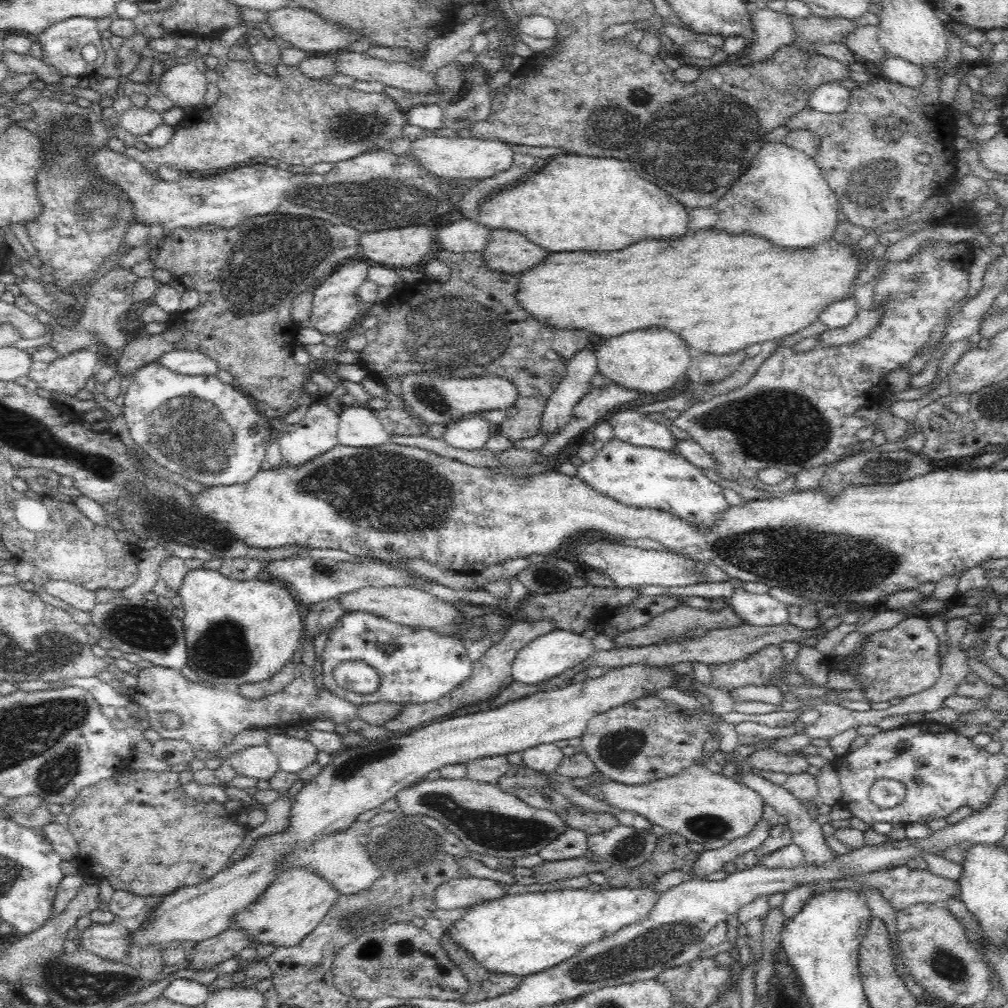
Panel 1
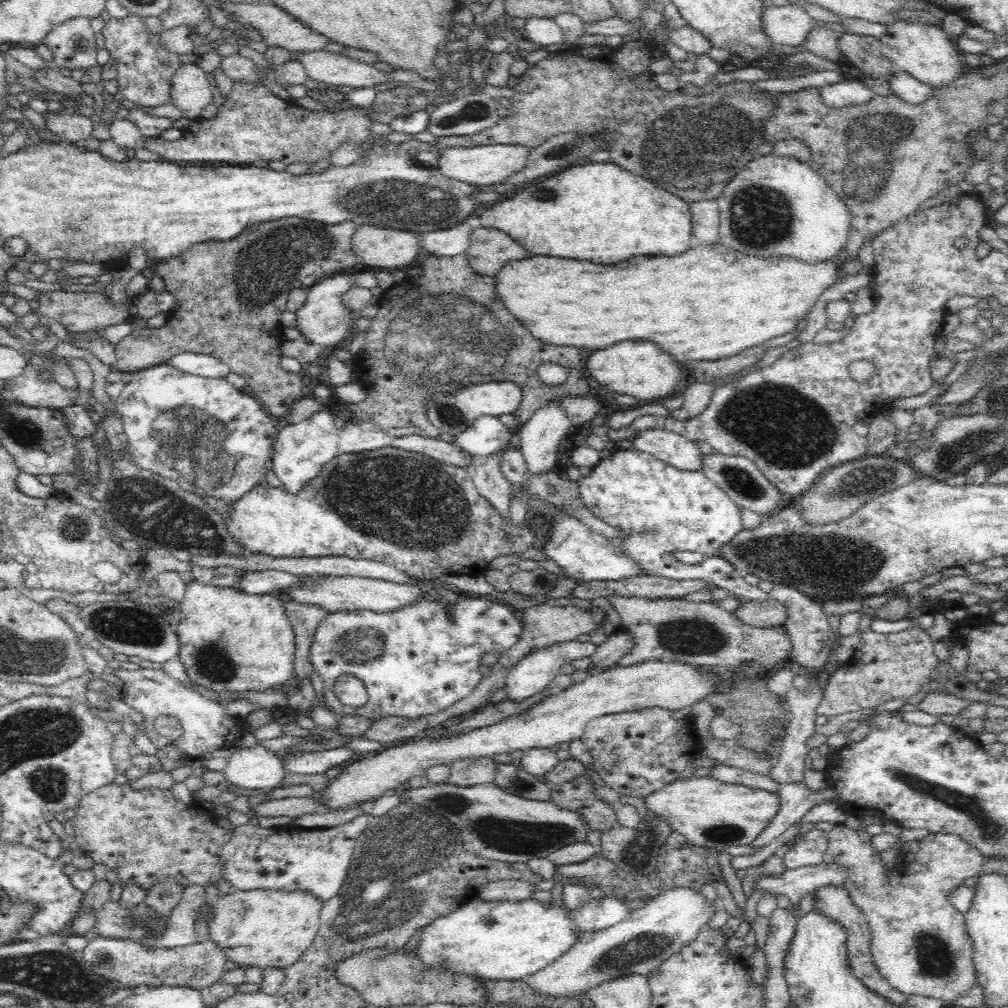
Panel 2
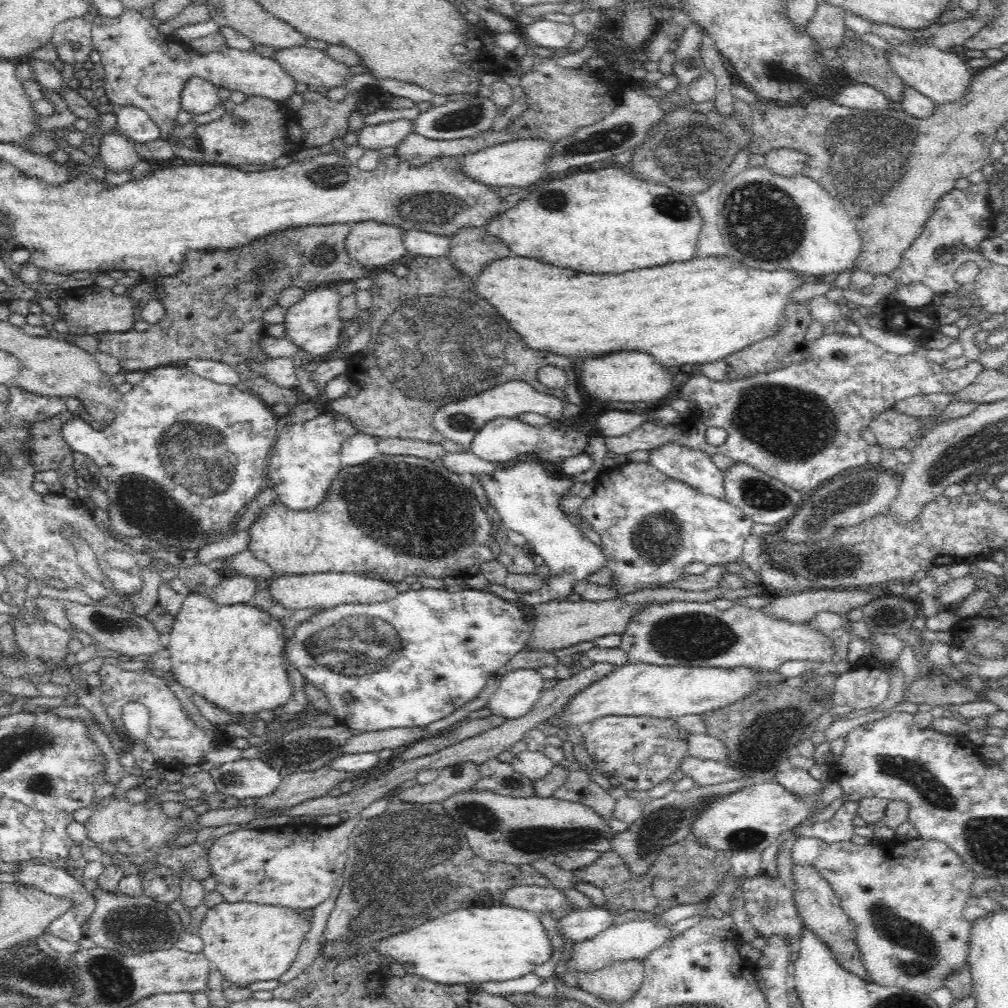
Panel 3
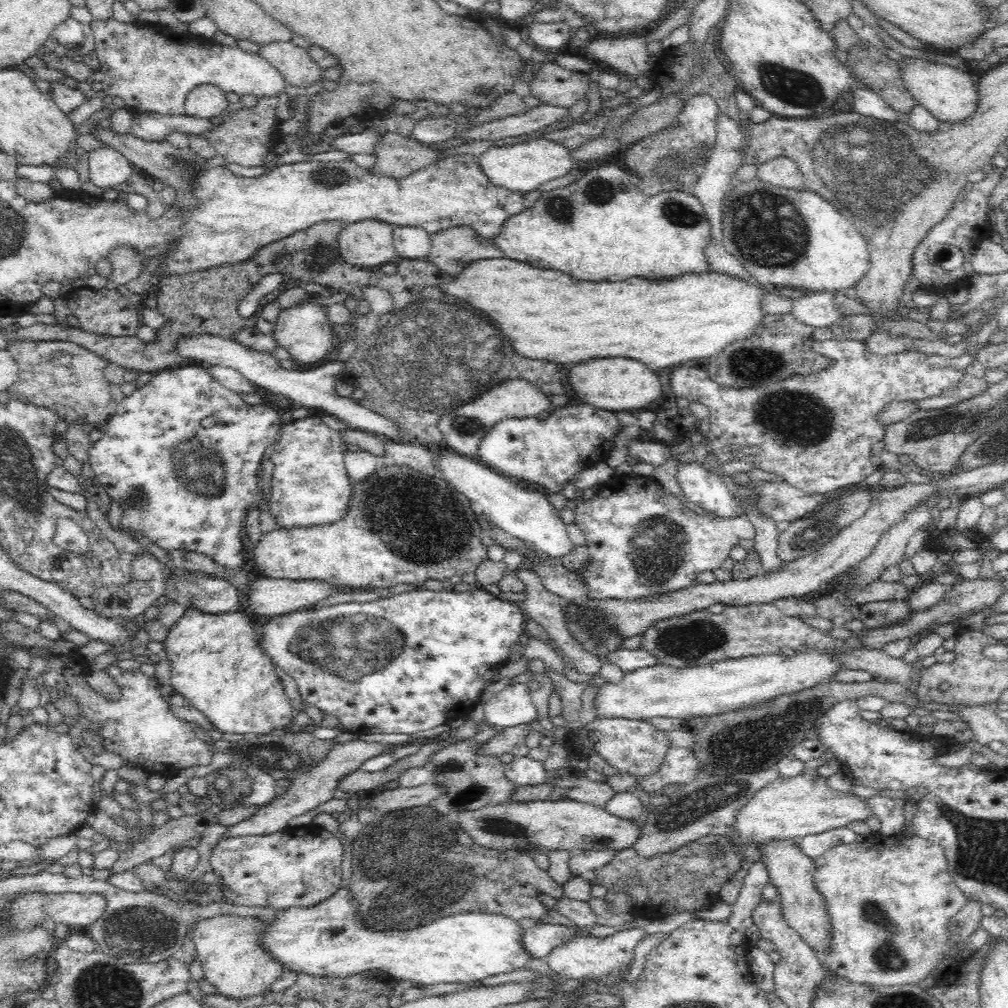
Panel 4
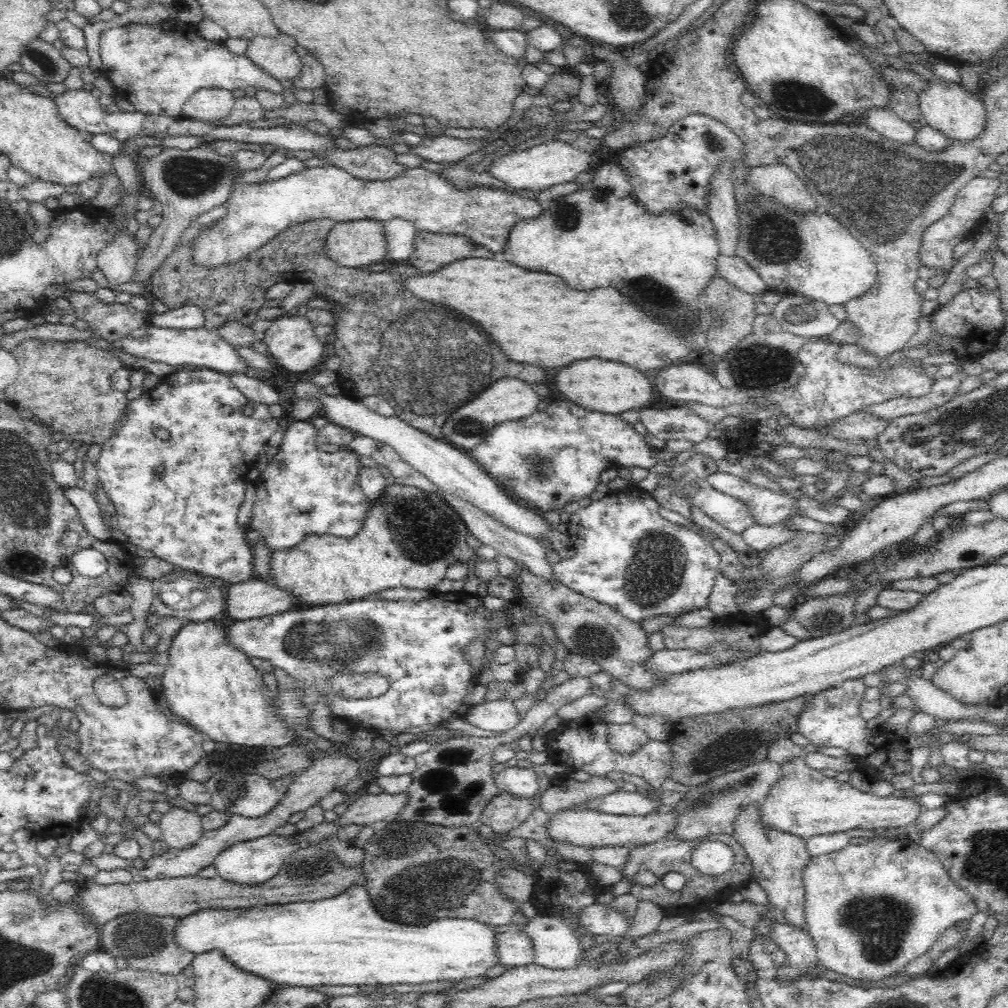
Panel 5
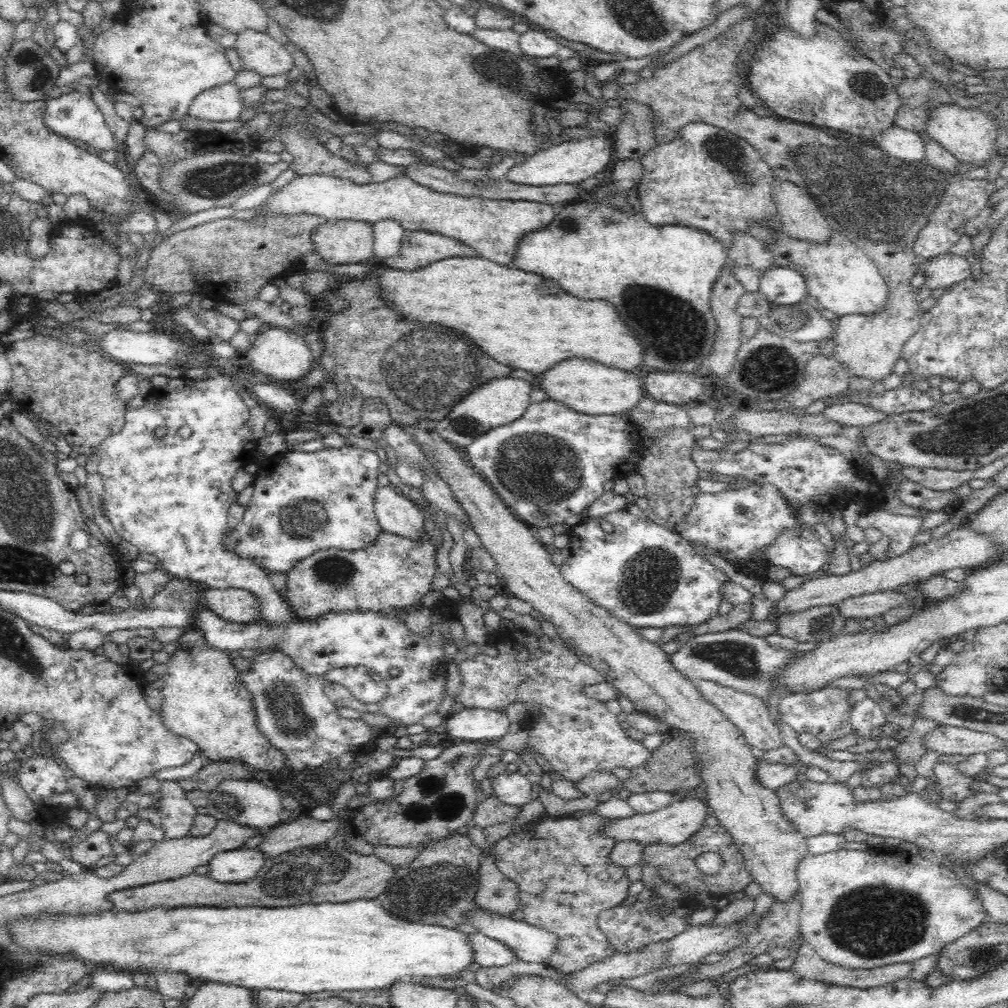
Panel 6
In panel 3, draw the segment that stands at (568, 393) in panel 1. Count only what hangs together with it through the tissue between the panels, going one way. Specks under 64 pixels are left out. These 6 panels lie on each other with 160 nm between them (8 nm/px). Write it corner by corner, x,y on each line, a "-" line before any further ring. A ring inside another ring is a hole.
534,457
515,461
492,474
479,473
479,478
487,500
500,515
503,526
525,536
529,550
542,556
544,564
550,569
546,588
521,593
519,605
526,609
542,602
566,600
578,582
591,579
597,570
607,567
607,558
600,545
588,539
576,524
571,523
566,512
558,504
558,496
572,486
572,480
556,476
548,464

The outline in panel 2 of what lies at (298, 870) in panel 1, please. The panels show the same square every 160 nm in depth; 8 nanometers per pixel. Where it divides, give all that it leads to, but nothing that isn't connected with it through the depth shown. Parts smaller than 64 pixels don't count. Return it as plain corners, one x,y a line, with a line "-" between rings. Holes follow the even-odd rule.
209,884
206,889
206,902
212,904
214,918
210,922
210,939
221,946
228,959
237,962
241,968
244,966
258,966
266,968
284,968
290,966
300,958
302,952
312,944
320,929
320,914
324,906
324,900
318,898
313,892
305,890
264,890
252,888
252,890
233,890
227,895
220,894
215,884

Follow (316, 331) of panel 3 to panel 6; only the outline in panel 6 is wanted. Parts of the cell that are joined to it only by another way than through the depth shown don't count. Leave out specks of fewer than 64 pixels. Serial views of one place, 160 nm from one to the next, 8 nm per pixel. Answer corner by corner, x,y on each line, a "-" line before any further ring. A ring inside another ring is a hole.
270,326
269,330
258,334
253,341
254,344
250,346
250,350
243,353
243,366
251,368
257,373
258,378
269,381
275,379
296,381
315,366
314,355
306,338
300,336
295,330

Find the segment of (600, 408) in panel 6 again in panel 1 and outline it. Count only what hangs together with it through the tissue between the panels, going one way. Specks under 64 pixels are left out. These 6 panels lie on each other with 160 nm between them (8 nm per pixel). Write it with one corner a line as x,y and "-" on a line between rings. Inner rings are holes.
647,327
606,338
596,348
598,372
612,383
646,394
658,394
673,387
680,376
687,372
692,357
693,351
682,344
682,338
676,338
676,334
670,330
658,327

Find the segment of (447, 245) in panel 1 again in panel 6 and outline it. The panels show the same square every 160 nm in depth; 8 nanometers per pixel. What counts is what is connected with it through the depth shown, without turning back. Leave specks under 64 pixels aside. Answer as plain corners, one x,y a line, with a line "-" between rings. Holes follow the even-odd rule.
384,219
371,225
374,235
373,254
384,259
397,255
407,232
405,228
392,219

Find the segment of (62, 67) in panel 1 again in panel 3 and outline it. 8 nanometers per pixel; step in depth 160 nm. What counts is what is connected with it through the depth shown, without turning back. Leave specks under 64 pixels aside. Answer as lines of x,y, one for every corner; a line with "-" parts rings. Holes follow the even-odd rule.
84,17
69,18
56,25
51,43
55,46
59,60
66,64
84,64
90,60
90,52
94,50
93,36
91,35
92,25
84,21

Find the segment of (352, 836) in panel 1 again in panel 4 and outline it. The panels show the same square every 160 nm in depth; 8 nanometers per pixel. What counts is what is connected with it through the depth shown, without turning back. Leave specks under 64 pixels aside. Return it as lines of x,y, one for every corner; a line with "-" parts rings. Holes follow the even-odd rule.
310,823
273,834
224,836
209,862
230,906
308,909
320,906
338,890
342,854
342,844
332,834

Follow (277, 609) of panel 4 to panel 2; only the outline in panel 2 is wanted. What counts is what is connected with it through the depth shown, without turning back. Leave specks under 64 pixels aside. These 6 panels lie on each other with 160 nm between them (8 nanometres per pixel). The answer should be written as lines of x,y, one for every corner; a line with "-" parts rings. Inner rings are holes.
332,576
318,580
312,588
292,588
285,596
302,604
315,604
330,613
339,610
371,610
378,613
394,612
402,607
413,605
423,599
427,593
420,586
397,584
374,578
360,576

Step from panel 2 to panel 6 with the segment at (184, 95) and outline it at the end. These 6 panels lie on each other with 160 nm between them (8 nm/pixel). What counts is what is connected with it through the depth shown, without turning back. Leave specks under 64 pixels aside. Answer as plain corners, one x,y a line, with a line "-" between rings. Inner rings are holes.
229,82
198,94
190,104
187,114
196,119
224,122
243,118
247,109
249,108
243,103
241,90
236,83

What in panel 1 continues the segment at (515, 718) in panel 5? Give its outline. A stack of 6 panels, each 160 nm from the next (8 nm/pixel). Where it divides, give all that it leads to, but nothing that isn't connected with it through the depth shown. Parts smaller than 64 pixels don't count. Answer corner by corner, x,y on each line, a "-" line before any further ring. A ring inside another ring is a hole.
555,628
552,632
542,634
542,636
534,638
532,642
528,642
526,646
523,646
513,660
510,673
513,680
522,684
544,682
544,680
554,678
561,672
576,666
594,651
592,640
584,637
582,633

